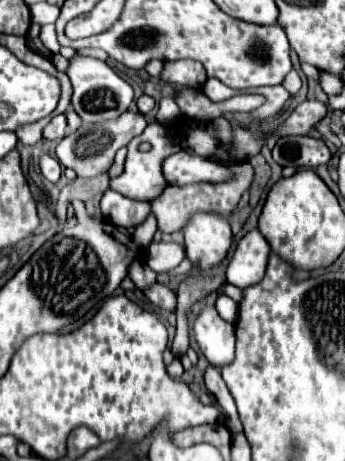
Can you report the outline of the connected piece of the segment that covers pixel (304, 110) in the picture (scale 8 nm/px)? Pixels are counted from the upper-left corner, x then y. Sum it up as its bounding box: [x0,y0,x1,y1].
[274,100,326,136]

